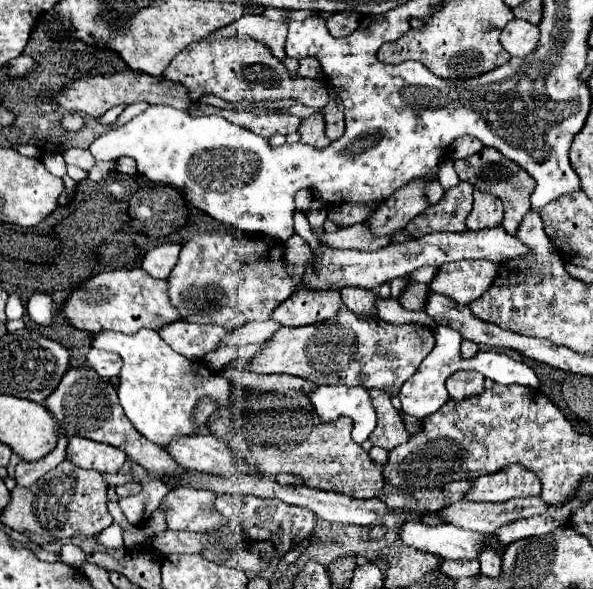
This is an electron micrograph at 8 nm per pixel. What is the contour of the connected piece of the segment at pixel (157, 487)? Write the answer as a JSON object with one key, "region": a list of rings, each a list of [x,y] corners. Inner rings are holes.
{"region":[[[136,463],[132,465],[132,473],[134,473],[136,479],[140,479],[142,491],[140,491],[140,495],[120,499],[120,507],[122,507],[124,515],[128,517],[128,521],[132,525],[140,525],[142,521],[146,521],[152,515],[152,511],[158,509],[160,501],[164,499],[166,485],[162,481],[158,481],[158,479],[150,479],[144,473],[144,467],[140,467]]]}

